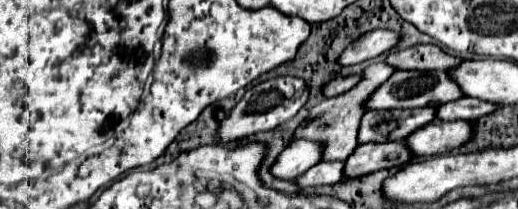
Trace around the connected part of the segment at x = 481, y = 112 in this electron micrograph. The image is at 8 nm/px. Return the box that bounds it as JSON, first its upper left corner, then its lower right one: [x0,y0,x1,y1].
[439,97,499,121]

